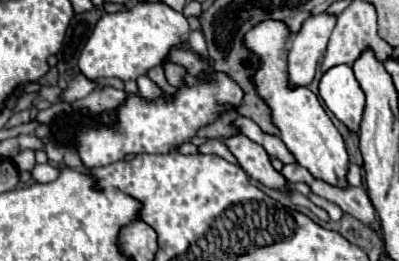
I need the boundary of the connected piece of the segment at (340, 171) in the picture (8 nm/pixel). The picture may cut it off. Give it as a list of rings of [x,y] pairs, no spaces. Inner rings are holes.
[[[264,21],[256,25],[250,33],[246,33],[244,43],[246,47],[256,53],[262,61],[260,69],[254,75],[254,85],[260,97],[272,109],[272,119],[280,129],[280,139],[286,143],[288,151],[294,155],[296,163],[306,167],[314,179],[326,181],[328,185],[336,185],[346,189],[346,173],[348,173],[348,153],[342,141],[342,135],[332,125],[330,117],[326,115],[324,107],[320,105],[318,97],[308,87],[288,87],[286,79],[286,43],[288,43],[288,29],[282,21]]]

